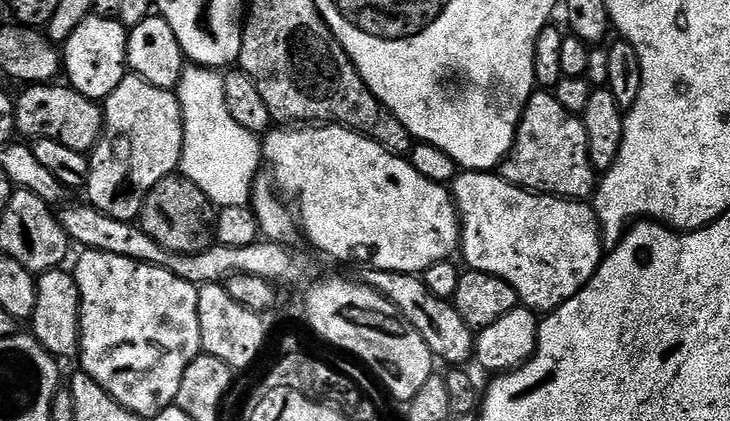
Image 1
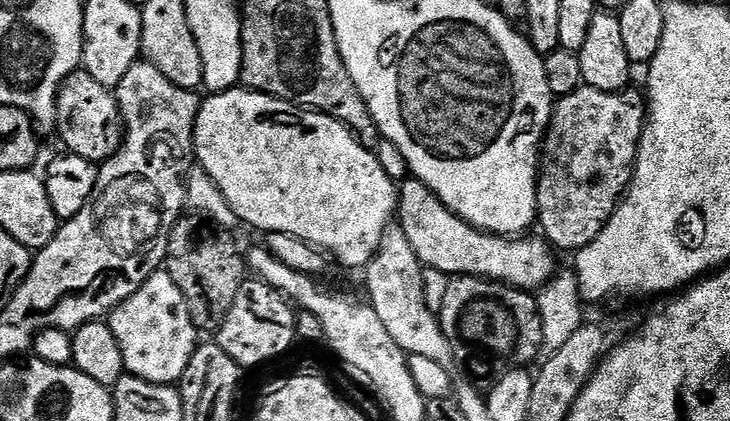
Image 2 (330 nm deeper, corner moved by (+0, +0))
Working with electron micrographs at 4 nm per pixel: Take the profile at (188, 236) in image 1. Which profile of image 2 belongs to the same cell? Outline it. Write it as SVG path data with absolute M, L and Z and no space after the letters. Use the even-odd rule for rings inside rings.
M199 214L181 215L168 235L166 271L174 278L174 286L182 290L190 318L201 333L219 332L220 323L234 306L234 298L238 298L238 290L242 290L246 279L246 256L232 235L229 229Z

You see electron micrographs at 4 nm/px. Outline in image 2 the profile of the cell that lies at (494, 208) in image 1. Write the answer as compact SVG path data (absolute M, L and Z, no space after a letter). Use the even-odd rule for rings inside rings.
M409 178L399 185L398 188L398 227L404 231L406 238L410 242L410 246L414 246L414 254L418 254L421 264L425 268L433 268L434 270L442 270L449 278L455 278L458 276L478 276L481 280L495 280L498 284L508 284L511 288L522 288L525 292L535 293L537 290L543 288L543 286L558 272L558 266L556 266L556 260L553 249L550 247L547 240L543 238L537 238L535 240L532 234L524 234L519 238L509 238L506 236L494 236L491 232L483 232L482 229L476 228L473 224L467 224L461 216L456 216L452 211L444 205L442 201L438 199L429 188L415 178Z

